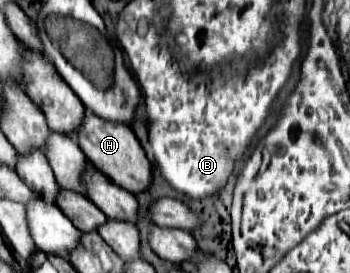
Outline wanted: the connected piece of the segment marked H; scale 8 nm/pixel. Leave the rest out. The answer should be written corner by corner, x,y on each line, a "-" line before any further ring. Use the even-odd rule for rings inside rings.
86,116
84,124
76,132
76,140
78,140
80,148
84,150
86,158
100,172
104,172
104,176
108,176
108,180
112,180
112,184
124,188
130,194
140,194
140,192
150,190
150,186
152,186
152,164
146,158
146,152
140,146
138,138
134,136
134,132
128,126
112,124
112,122
100,120
98,116

